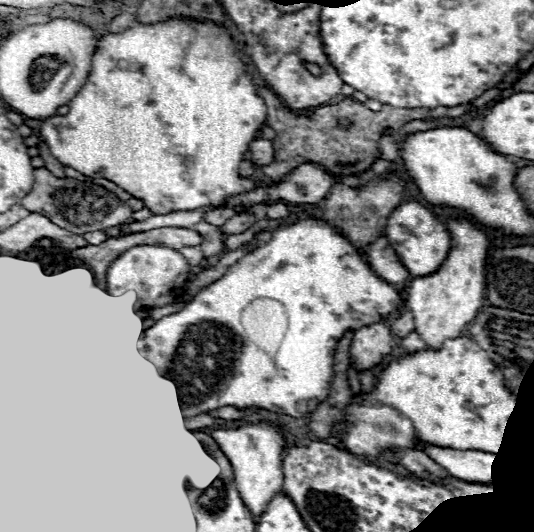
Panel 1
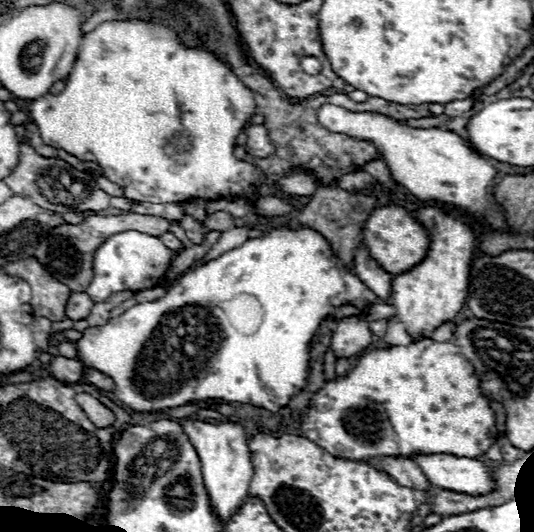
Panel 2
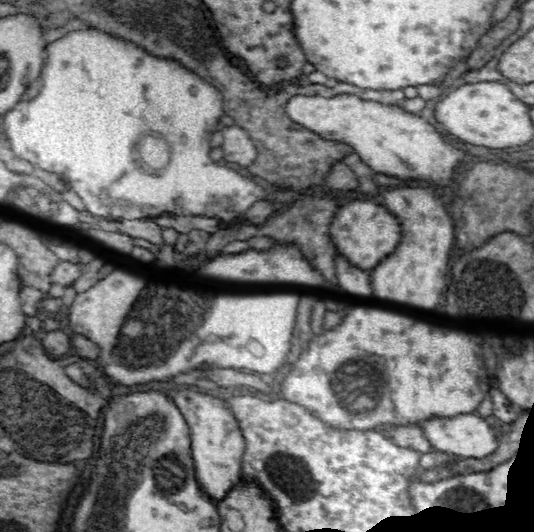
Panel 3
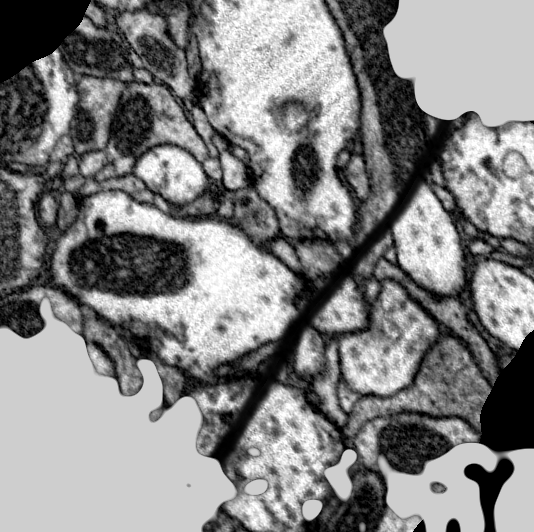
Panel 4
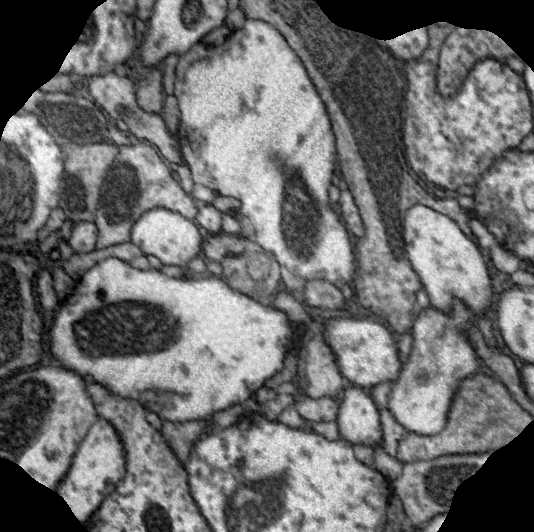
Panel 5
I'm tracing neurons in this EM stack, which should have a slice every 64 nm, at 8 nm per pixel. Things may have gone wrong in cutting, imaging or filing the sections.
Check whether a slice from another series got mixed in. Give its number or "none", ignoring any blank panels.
none

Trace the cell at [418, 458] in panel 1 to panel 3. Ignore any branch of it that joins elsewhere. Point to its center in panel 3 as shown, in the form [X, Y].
[405, 436]

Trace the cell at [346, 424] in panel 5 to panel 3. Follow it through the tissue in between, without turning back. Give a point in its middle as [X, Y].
[357, 284]

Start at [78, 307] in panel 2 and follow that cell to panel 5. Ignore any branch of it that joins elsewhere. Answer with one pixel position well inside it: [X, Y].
[84, 237]

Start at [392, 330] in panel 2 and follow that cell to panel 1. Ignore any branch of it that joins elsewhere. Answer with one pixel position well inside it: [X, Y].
[413, 343]

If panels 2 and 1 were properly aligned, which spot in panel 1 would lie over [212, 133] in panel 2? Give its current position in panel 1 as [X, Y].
[221, 144]

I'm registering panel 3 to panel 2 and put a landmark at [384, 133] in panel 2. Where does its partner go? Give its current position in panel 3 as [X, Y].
[359, 123]

